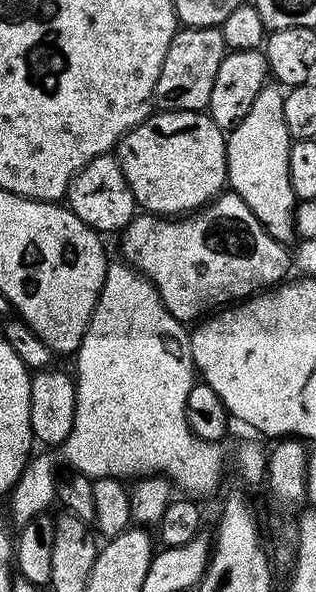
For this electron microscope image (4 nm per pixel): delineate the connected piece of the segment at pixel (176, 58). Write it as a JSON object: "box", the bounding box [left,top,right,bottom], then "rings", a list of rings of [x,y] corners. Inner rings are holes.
{"box":[153,26,229,112],"rings":[[[183,26],[176,29],[173,40],[169,40],[169,52],[165,52],[165,64],[161,64],[161,76],[153,95],[153,106],[156,111],[172,110],[173,112],[206,111],[209,96],[213,96],[213,80],[217,80],[217,68],[221,60],[229,53],[220,27]]]}

